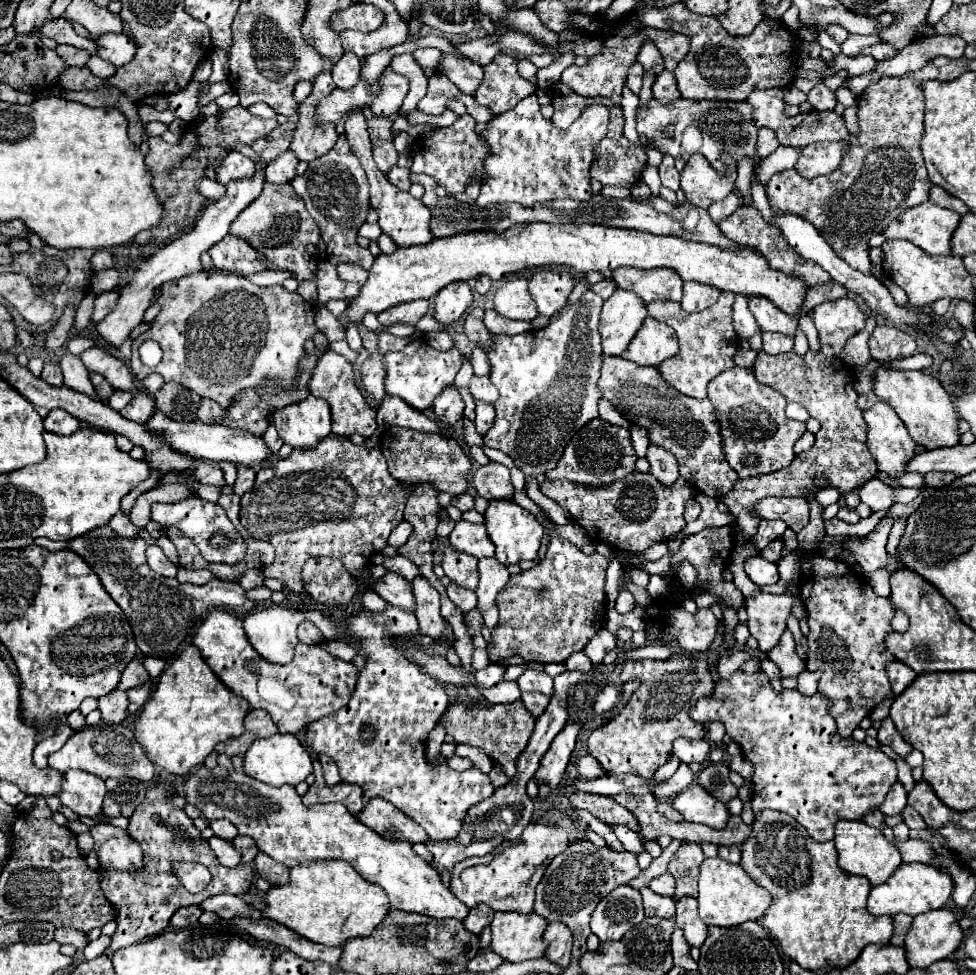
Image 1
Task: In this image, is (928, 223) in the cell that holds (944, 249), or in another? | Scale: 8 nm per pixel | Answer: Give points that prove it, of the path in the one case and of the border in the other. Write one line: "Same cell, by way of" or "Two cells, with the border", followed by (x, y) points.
Same cell, by way of (943, 241)

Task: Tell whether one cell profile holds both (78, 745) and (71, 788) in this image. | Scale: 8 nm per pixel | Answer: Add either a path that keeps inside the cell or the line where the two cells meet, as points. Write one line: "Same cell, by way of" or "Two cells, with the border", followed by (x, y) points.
Two cells, with the border (62, 773), (72, 771), (73, 769), (78, 769), (84, 772), (89, 772), (90, 774), (98, 776), (98, 778), (101, 778), (103, 781), (105, 781)

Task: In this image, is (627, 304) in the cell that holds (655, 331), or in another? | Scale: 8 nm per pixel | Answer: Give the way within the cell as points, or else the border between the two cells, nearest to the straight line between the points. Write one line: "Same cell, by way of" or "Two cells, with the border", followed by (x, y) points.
Two cells, with the border (621, 356), (622, 352), (628, 347), (628, 344), (631, 344), (636, 332), (639, 332), (640, 328), (643, 327), (648, 317)

